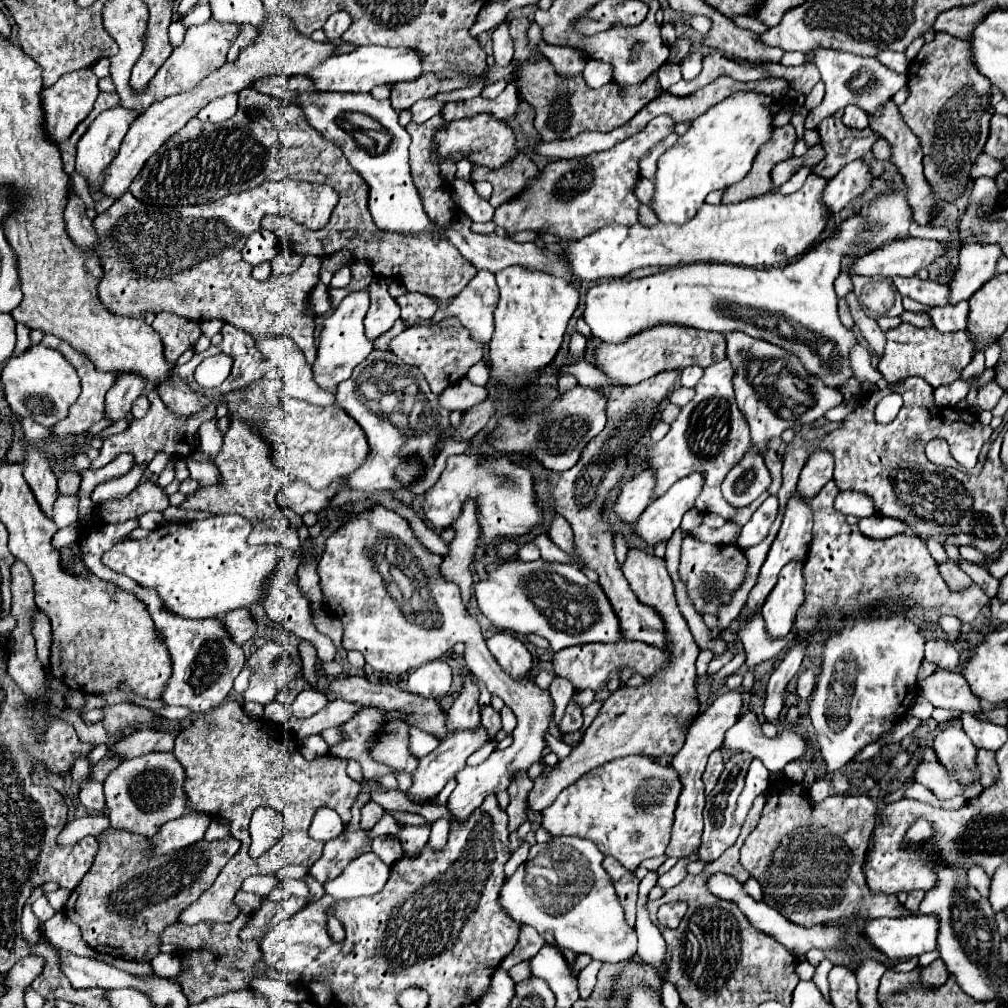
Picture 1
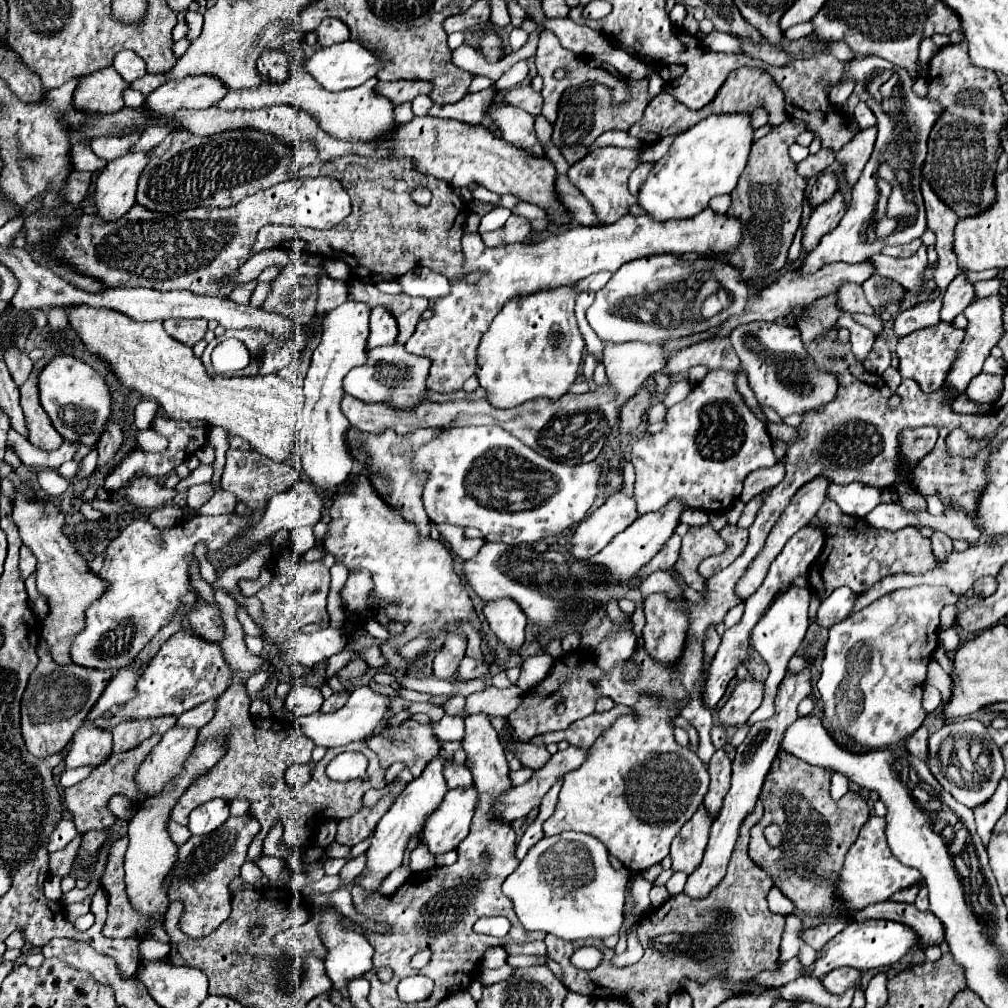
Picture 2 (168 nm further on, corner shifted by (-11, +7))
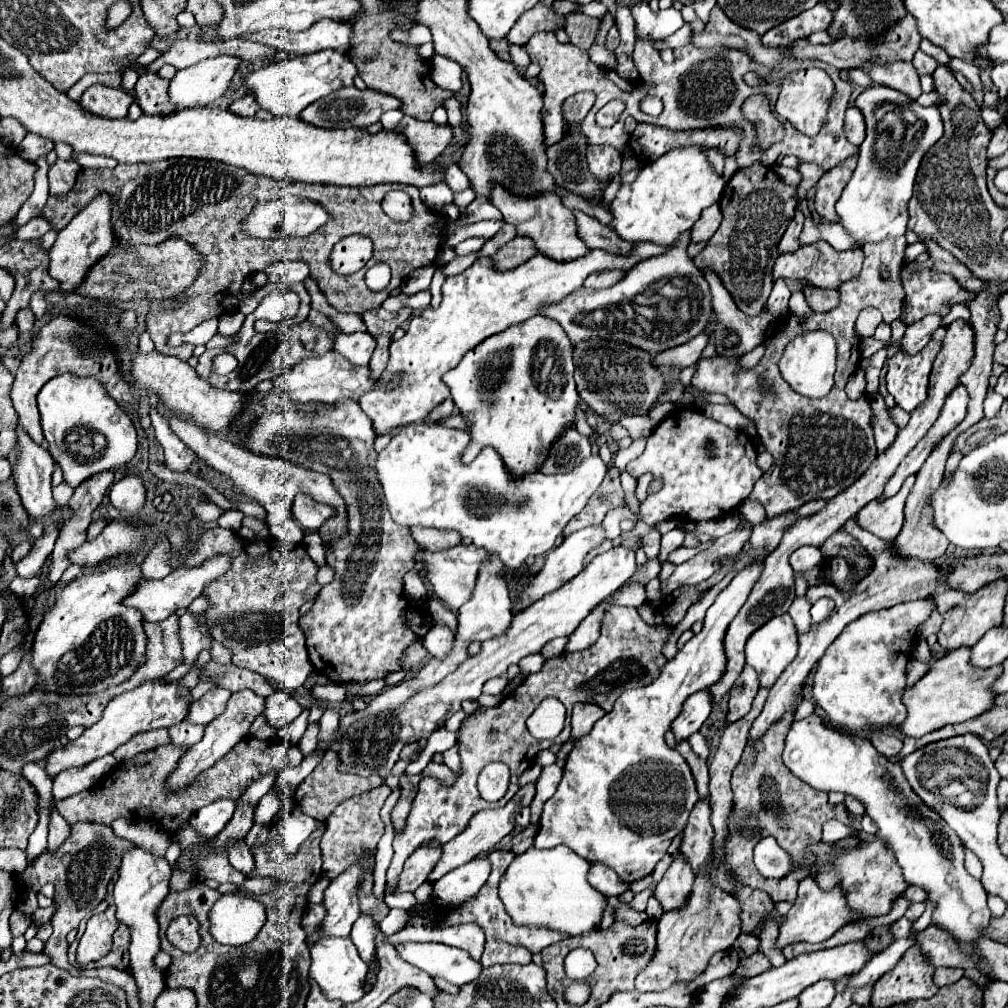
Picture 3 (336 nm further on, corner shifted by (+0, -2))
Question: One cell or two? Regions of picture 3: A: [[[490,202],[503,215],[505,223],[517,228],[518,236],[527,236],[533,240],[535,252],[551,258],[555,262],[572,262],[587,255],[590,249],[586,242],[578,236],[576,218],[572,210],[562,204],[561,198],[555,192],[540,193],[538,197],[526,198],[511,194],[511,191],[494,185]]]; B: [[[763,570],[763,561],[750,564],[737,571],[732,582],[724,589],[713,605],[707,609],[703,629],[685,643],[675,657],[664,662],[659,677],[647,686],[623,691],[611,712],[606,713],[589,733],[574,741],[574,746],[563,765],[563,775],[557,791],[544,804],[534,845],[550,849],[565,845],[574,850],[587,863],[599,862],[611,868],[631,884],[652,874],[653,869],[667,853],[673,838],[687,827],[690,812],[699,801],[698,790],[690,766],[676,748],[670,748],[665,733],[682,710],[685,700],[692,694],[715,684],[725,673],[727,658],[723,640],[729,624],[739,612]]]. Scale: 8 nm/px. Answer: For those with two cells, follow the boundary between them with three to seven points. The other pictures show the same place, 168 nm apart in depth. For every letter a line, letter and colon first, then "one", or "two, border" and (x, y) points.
A: one
B: one

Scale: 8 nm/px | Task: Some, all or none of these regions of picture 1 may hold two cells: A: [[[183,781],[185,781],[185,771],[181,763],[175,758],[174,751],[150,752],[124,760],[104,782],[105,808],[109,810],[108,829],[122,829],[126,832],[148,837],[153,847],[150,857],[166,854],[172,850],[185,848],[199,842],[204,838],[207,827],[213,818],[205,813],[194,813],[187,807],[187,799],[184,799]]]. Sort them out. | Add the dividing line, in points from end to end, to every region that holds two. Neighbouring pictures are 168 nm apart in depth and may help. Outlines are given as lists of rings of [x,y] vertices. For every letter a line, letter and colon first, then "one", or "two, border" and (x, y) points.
A: two, border (193, 812), (185, 813), (167, 821), (154, 835), (148, 837)

